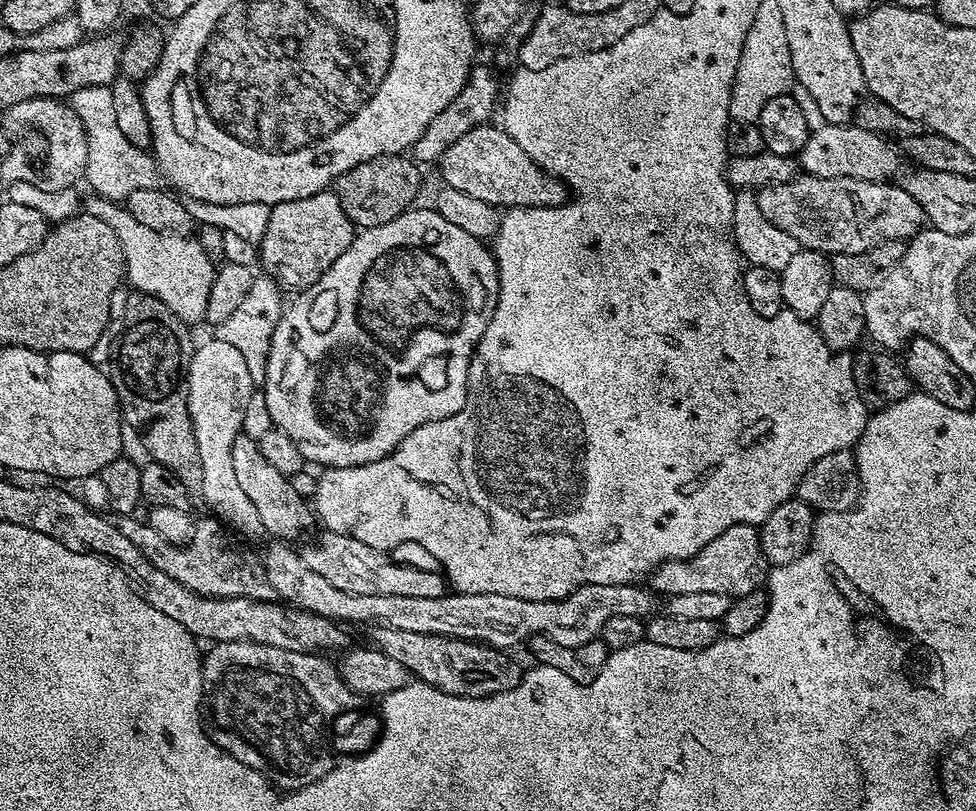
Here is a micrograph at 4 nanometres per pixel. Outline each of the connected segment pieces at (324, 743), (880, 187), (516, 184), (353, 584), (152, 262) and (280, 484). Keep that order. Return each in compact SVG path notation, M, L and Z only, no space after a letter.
M231 640L230 642L216 642L207 649L202 660L202 723L204 731L211 737L219 748L226 750L238 762L250 766L255 770L263 769L263 776L269 784L280 790L295 790L304 788L305 780L312 780L312 776L320 776L324 768L333 768L341 759L338 746L328 746L328 725L330 710L306 710L312 712L304 716L304 728L294 728L294 732L286 732L286 696L296 692L330 692L332 683L338 680L338 672L334 664L324 654L313 654L312 662L306 662L306 652L302 652L300 668L292 672L292 678L286 678L280 686L276 682L256 682L260 678L260 670L268 666L268 670L280 674L286 668L286 650L269 644L259 644L249 640Z
M807 174L797 175L795 180L790 182L782 182L782 186L770 186L769 188L759 189L755 193L758 206L761 207L762 214L766 216L766 220L772 222L774 226L780 230L784 230L786 234L797 240L800 248L809 248L815 252L822 252L829 257L838 254L862 254L870 252L880 247L881 244L890 244L893 242L907 242L925 227L924 211L922 206L918 206L918 202L909 194L907 187L896 185L896 182L877 182L874 180L859 180L858 178L818 178Z
M492 122L478 125L474 130L462 134L462 138L458 138L450 150L442 153L438 169L443 183L454 190L462 190L462 194L482 198L482 202L490 202L501 210L557 208L560 204L567 204L570 199L568 185L542 170L538 162L534 162L531 151L513 133L494 125Z
M327 530L321 533L313 544L302 549L302 557L314 574L320 574L326 578L326 582L338 586L338 590L346 590L349 594L403 594L410 598L438 598L445 595L444 570L438 558L426 550L426 546L406 542L385 550L366 546L366 542L358 542L358 538L350 538L346 534Z
M85 195L82 200L83 211L94 218L102 218L110 230L122 242L124 270L127 283L133 284L137 293L153 296L162 301L182 323L195 326L201 323L206 314L206 302L210 302L210 286L216 277L217 265L213 257L202 250L199 239L188 236L171 236L169 232L149 230L137 222L127 207L111 204L100 196Z
M247 434L237 436L232 447L234 456L234 475L238 477L242 490L246 493L246 498L254 502L258 510L258 518L262 518L262 526L265 533L280 542L292 542L295 536L300 536L304 528L314 524L314 512L310 507L309 501L294 490L291 479L281 474L270 462L262 455L259 443L252 440Z

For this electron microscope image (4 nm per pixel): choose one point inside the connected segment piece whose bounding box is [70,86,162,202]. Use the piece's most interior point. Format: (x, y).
(115, 168)

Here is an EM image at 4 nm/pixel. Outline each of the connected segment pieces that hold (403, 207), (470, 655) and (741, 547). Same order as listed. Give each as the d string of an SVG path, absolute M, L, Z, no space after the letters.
M404 154L370 158L370 162L362 162L338 177L334 182L334 191L346 218L350 218L357 229L382 226L409 211L417 203L420 171L421 165Z
M373 627L371 643L395 661L402 662L406 670L418 678L419 683L429 684L451 696L482 698L514 690L522 675L507 651L478 644L475 640L459 640L449 636L423 636L410 634L410 630L386 630Z
M732 524L730 530L717 532L714 542L702 546L698 554L685 560L668 560L665 564L652 569L650 587L653 592L665 597L674 594L717 592L735 598L764 588L769 571L770 565L762 554L757 525Z

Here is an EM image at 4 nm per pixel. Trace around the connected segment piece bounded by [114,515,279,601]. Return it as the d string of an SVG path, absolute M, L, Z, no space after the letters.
M117 515L114 523L138 550L162 574L170 574L174 582L182 582L194 590L200 596L210 597L246 597L256 601L277 601L279 596L274 586L266 576L263 559L251 549L249 543L246 543L241 537L236 535L231 528L221 523L213 516L195 521L192 530L192 536L187 544L171 544L166 542L166 538L158 538L154 530L143 519L136 520L135 515L122 516Z

